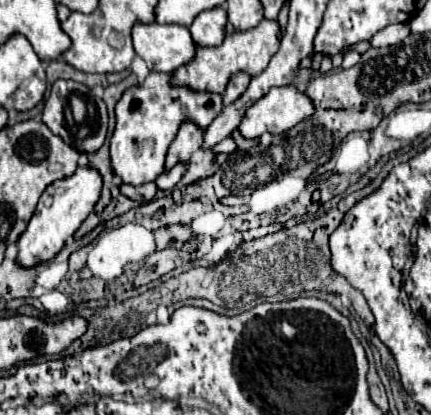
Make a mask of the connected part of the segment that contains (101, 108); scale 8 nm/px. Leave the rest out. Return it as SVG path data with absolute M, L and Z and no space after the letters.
M58 80L52 86L52 92L44 104L42 122L60 136L68 146L72 146L78 152L98 152L106 140L108 132L108 112L102 98L96 98L92 90L84 84L78 84L74 80Z

